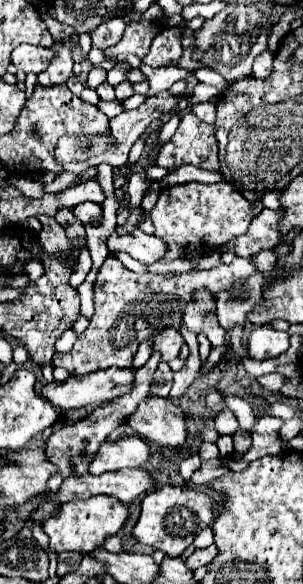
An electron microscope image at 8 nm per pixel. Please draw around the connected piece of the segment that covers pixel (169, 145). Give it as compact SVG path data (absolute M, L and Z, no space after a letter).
M192 112L184 114L178 132L166 144L162 144L156 164L166 170L176 170L182 164L192 164L196 168L216 172L220 166L214 132L214 124L202 122Z

